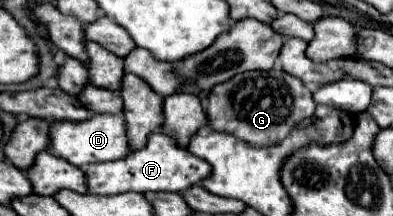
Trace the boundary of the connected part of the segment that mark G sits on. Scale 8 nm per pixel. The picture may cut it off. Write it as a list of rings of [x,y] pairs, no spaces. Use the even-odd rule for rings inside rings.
[[[270,69],[270,71],[246,71],[238,73],[232,79],[218,83],[212,87],[212,91],[206,97],[206,117],[208,125],[214,131],[230,133],[242,141],[246,141],[252,147],[270,147],[280,141],[284,141],[290,131],[306,117],[312,117],[316,111],[316,103],[312,101],[312,93],[300,83],[296,77],[284,73],[282,69]]]

